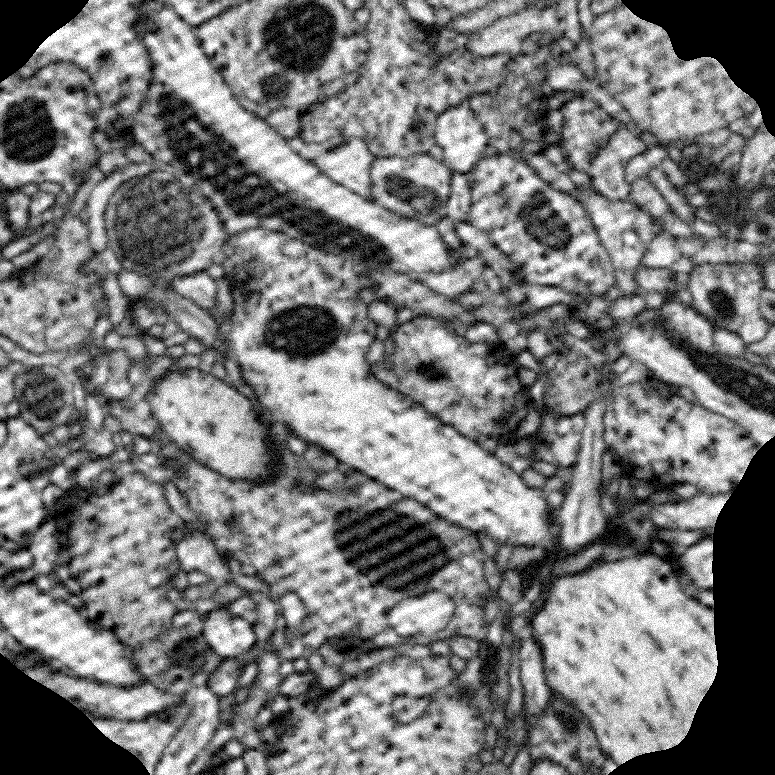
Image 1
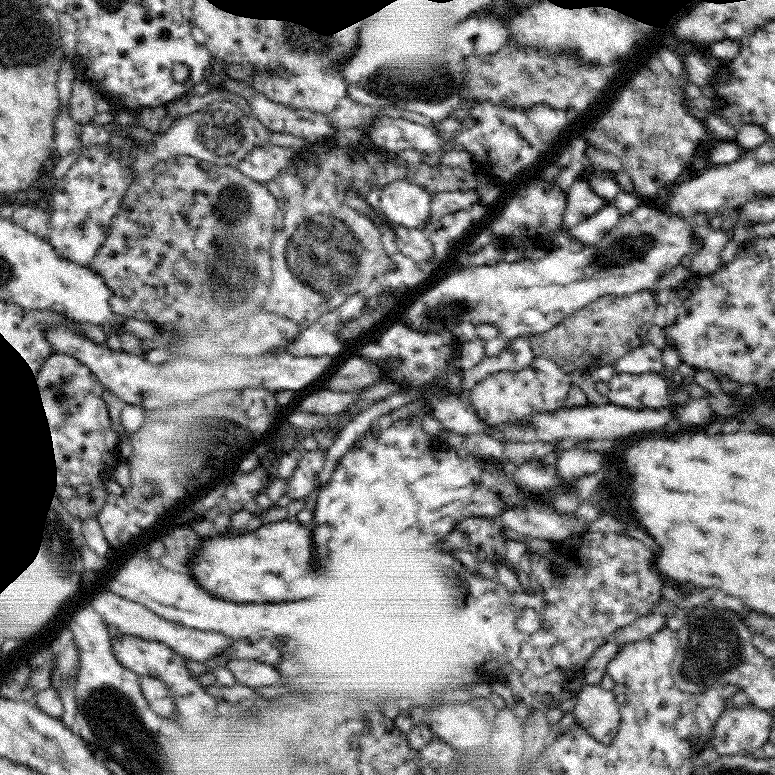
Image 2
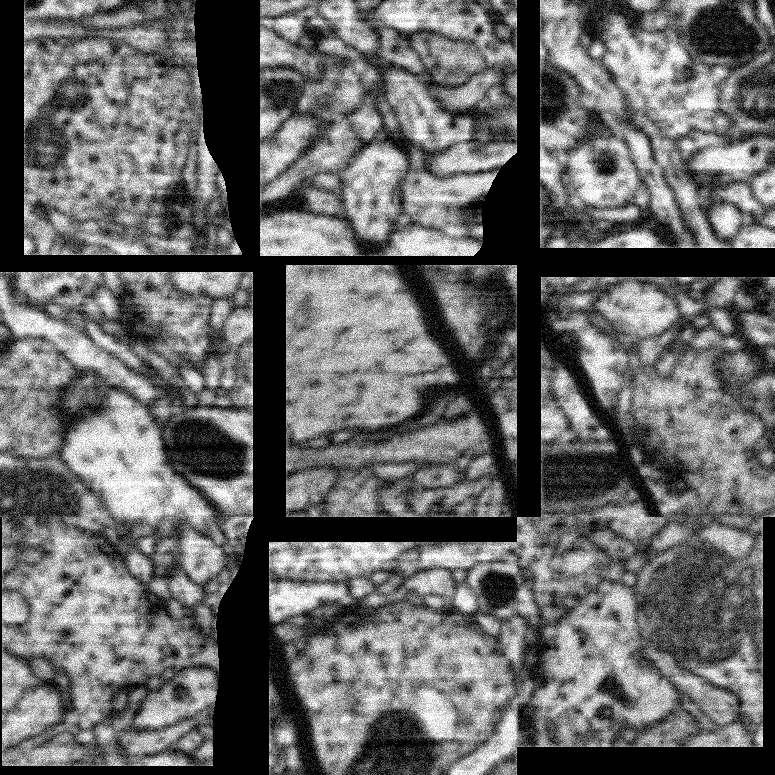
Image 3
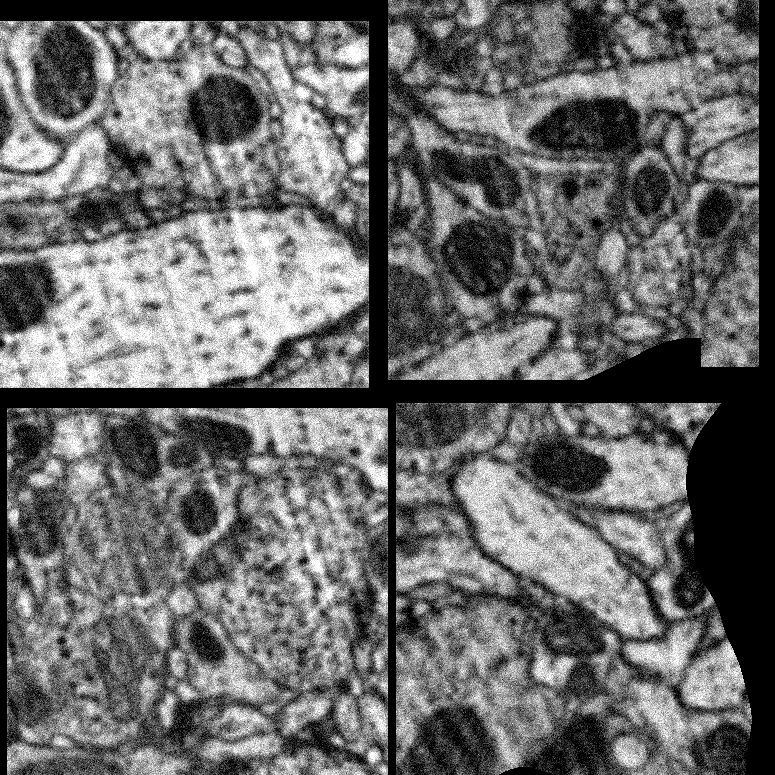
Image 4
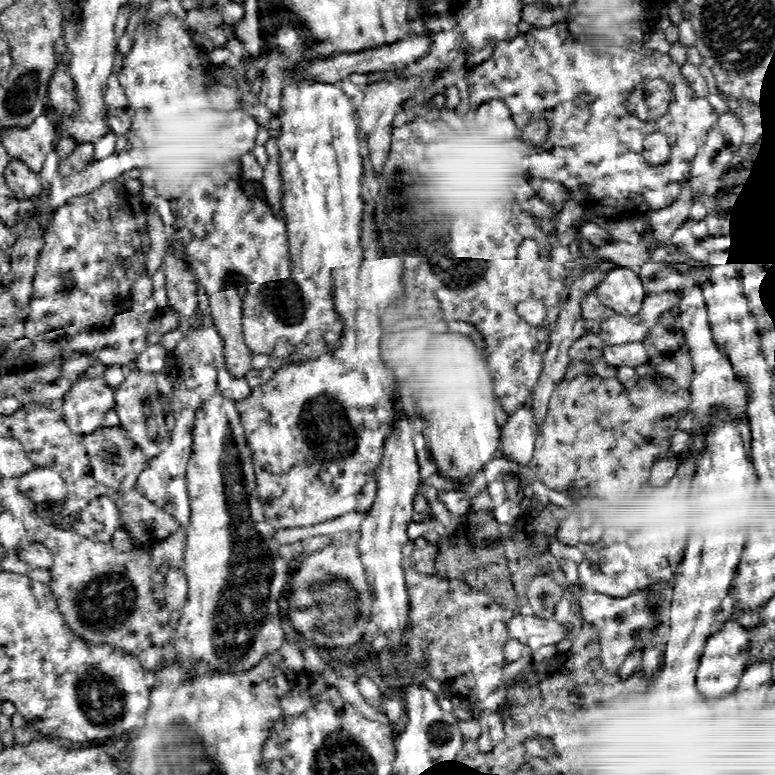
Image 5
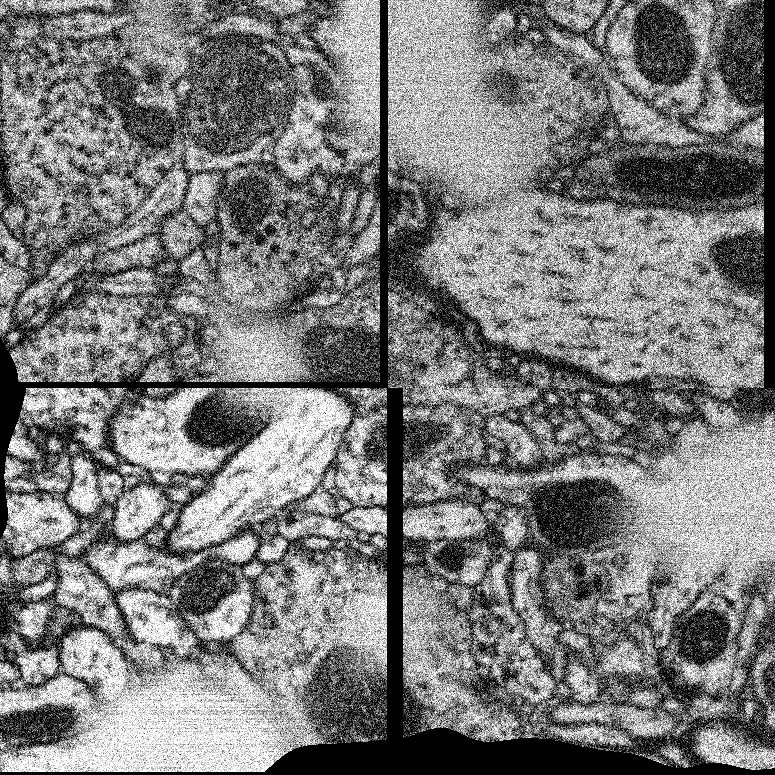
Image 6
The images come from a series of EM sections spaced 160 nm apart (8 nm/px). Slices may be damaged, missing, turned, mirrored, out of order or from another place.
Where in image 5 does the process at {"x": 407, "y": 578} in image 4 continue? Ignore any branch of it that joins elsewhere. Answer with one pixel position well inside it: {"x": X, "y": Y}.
{"x": 620, "y": 285}

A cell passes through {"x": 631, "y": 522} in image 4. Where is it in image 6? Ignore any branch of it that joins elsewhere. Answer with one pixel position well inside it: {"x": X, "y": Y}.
{"x": 136, "y": 512}

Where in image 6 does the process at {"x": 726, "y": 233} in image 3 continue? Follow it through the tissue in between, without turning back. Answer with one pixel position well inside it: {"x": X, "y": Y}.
{"x": 586, "y": 688}

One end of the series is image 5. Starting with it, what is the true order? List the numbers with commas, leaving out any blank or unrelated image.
5, 1, 2, 3, 6, 4

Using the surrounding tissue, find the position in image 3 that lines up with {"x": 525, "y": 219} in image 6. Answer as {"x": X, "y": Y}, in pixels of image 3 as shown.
{"x": 438, "y": 277}

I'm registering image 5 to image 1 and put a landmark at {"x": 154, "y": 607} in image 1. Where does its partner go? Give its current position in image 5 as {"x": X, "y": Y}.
{"x": 641, "y": 388}

